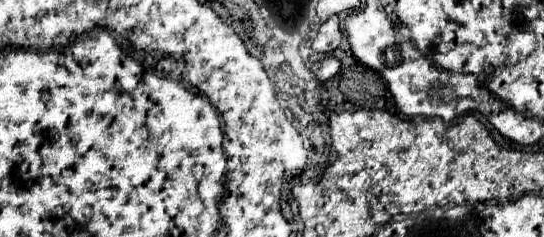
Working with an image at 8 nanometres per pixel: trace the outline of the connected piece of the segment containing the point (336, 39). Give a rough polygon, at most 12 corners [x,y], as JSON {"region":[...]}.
{"region":[[339,16],[319,28],[311,48],[331,54],[343,42]]}

